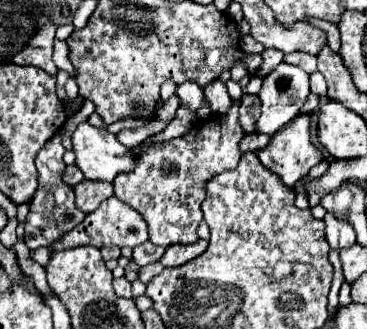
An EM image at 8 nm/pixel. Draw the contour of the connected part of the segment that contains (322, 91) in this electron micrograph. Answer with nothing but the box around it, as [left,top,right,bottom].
[311,72,327,98]

